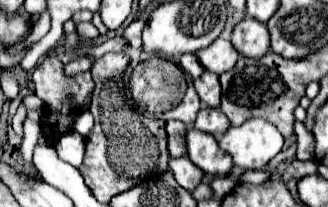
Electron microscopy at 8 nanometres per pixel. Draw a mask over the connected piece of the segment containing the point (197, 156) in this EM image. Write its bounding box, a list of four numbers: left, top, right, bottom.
[187,129,233,175]

